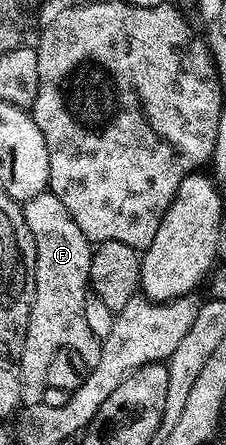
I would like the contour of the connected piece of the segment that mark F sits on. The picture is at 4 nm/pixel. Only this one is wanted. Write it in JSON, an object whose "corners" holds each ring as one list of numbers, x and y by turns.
{"corners":[[50,191,34,195,29,201,23,202,22,208,36,244,36,266,34,299,20,360,20,399,25,406,35,407,43,402,44,390,48,388,46,371,56,352,63,349,78,351,78,355,82,355,82,359,91,367,98,363,102,341,86,323,93,242,89,241,82,227,74,223,62,199]]}

